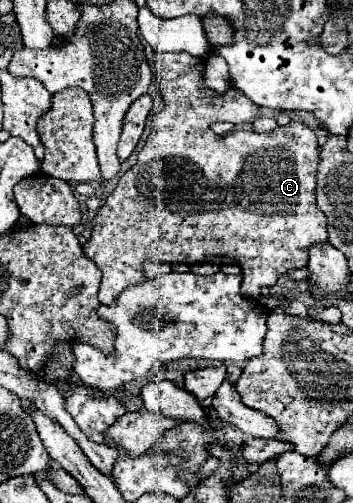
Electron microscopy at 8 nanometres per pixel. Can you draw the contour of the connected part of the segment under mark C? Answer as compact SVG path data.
M155 53L155 65L157 65L157 77L159 77L159 89L163 93L163 109L157 113L151 135L147 139L147 145L139 151L137 163L123 173L123 177L119 179L115 191L105 199L105 205L97 211L97 217L93 219L93 231L91 237L87 239L87 243L83 245L83 253L97 263L97 267L103 273L101 279L101 287L99 287L99 301L101 303L113 303L111 299L115 299L125 287L135 285L145 281L143 275L143 259L147 257L155 257L159 261L165 263L217 263L217 265L239 265L243 269L243 297L249 299L259 299L261 287L271 287L275 285L275 281L285 275L289 269L299 269L299 267L307 267L307 257L309 257L309 247L315 241L327 241L327 225L325 225L325 215L317 209L315 205L315 169L319 163L319 145L317 145L317 137L315 133L305 127L303 123L291 121L285 127L277 127L269 133L255 133L255 131L231 131L227 135L215 135L211 131L211 124L216 121L229 121L233 125L243 125L243 123L251 123L257 115L259 115L259 107L255 107L243 93L237 91L237 95L231 93L221 93L223 97L219 97L213 89L209 89L203 83L203 57L193 57L187 53Z

